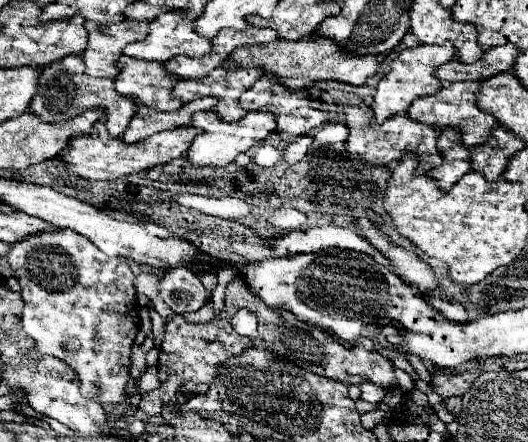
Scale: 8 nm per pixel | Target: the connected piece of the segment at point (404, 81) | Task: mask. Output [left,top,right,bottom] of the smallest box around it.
[372,40,456,122]

